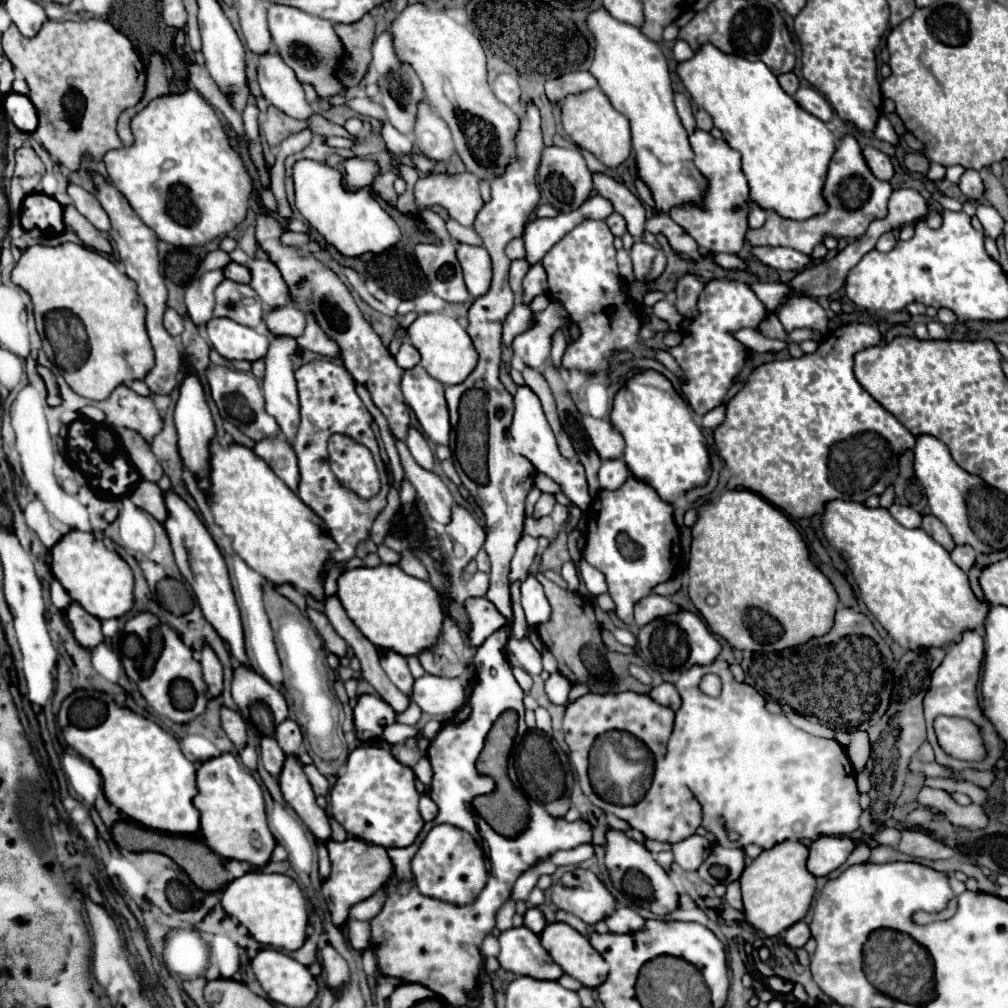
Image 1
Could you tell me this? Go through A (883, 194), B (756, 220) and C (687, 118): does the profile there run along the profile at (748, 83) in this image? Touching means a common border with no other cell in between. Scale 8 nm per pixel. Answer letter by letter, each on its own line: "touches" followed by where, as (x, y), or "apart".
A: touches (820, 194)
B: touches (760, 207)
C: touches (688, 96)

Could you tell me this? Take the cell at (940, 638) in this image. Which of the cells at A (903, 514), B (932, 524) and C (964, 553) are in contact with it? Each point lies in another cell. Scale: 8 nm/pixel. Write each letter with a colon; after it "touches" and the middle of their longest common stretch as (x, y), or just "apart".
A: touches (899, 521)
B: touches (934, 539)
C: touches (956, 563)

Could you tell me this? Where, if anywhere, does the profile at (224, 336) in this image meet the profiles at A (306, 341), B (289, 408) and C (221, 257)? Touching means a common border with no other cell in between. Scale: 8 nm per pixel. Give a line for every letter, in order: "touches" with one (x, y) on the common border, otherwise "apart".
A: apart
B: touches (267, 348)
C: apart

